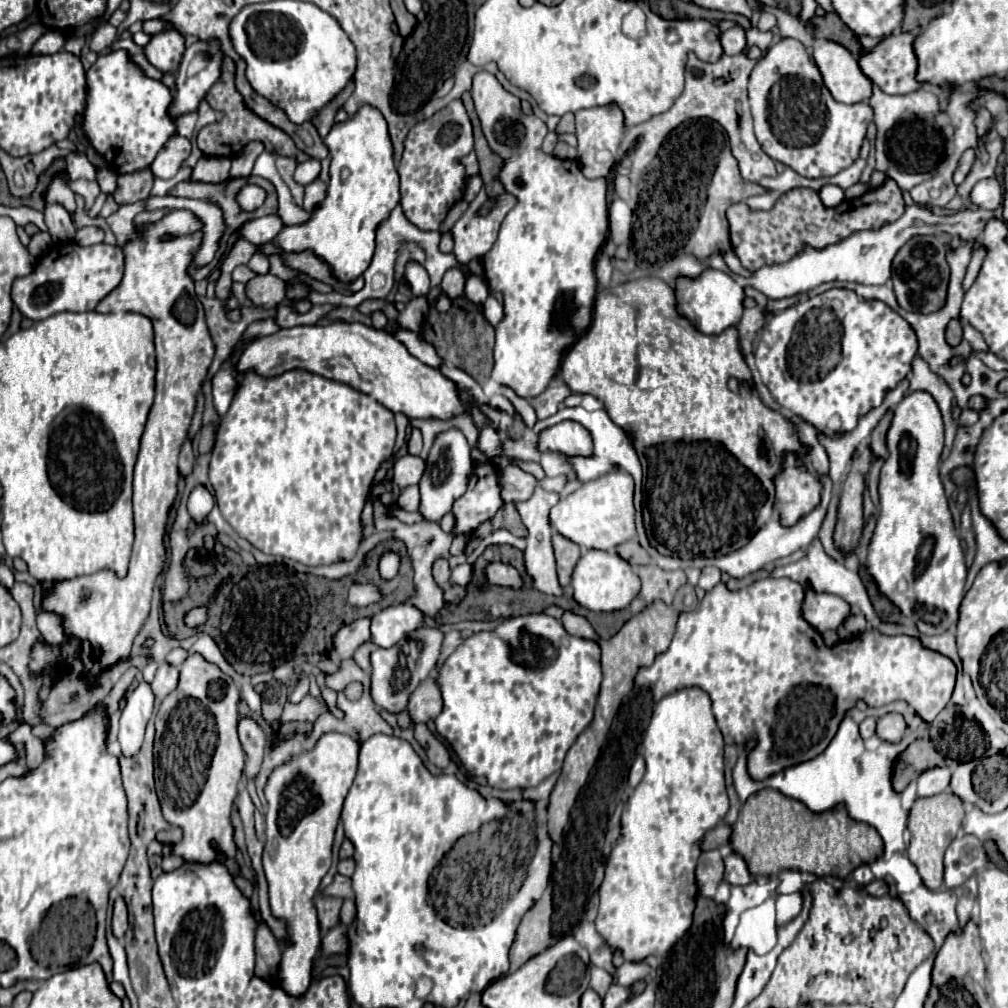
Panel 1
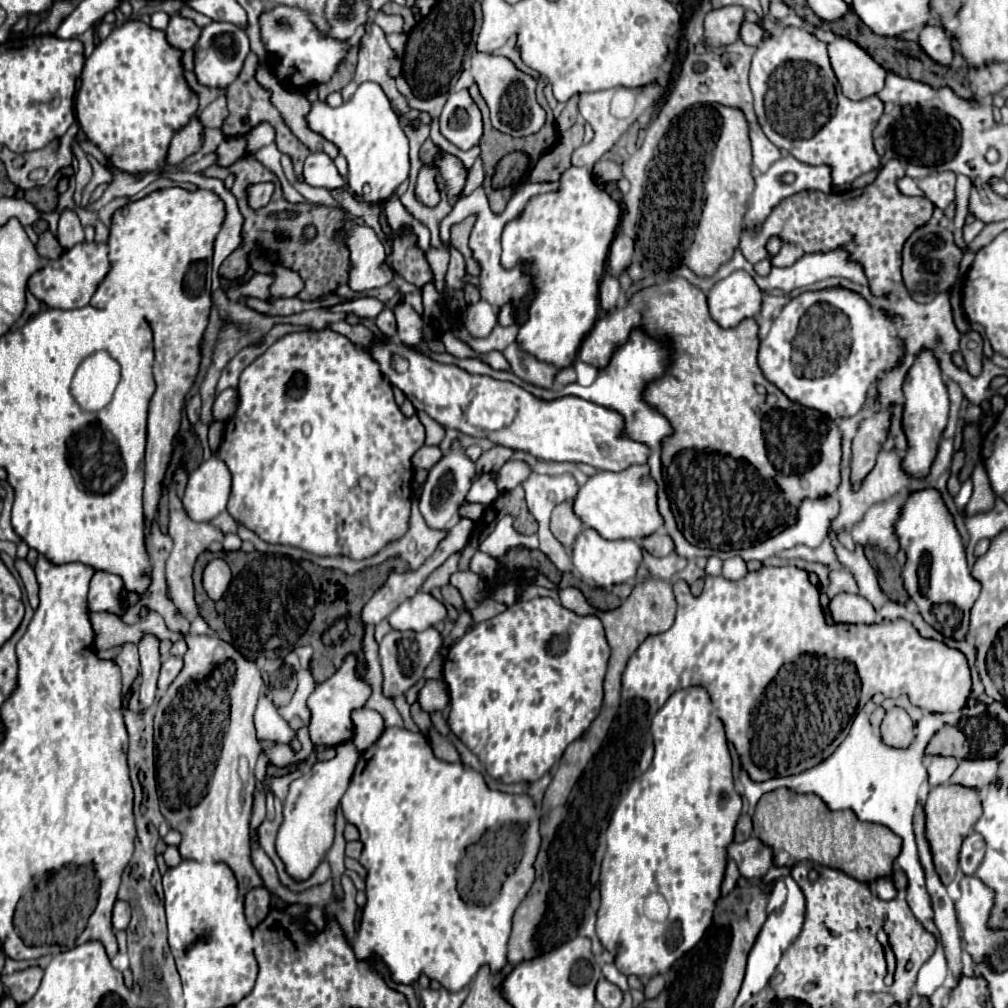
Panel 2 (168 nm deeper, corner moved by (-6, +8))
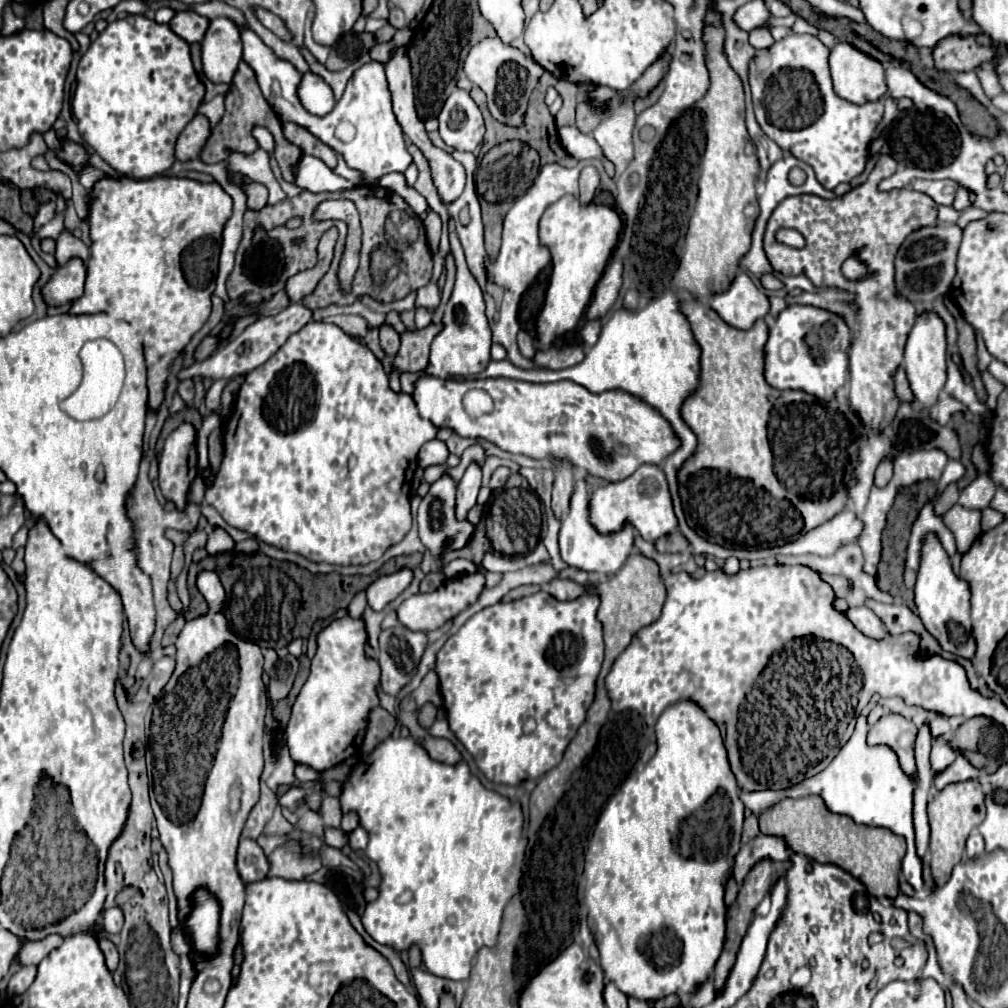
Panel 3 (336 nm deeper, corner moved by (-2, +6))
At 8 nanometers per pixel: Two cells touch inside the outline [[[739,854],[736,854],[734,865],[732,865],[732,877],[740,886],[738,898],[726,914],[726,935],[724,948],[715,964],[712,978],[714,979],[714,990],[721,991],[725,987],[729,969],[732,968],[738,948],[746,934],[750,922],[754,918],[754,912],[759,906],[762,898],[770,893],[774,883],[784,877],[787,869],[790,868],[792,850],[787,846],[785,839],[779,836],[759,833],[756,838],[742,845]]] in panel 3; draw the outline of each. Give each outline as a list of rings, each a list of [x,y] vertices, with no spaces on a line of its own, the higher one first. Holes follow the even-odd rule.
[[[763,833],[742,845],[738,853],[732,865],[732,877],[740,887],[747,873],[759,860],[770,858],[774,861],[788,861],[792,856],[792,850],[787,846],[785,839]]]
[[[764,858],[764,860],[759,860],[757,864],[753,865],[753,868],[747,873],[744,878],[744,882],[739,889],[738,898],[731,907],[728,908],[726,914],[726,935],[724,940],[724,948],[721,951],[720,957],[715,964],[714,971],[712,972],[712,978],[714,979],[714,990],[721,991],[725,987],[725,982],[727,981],[727,975],[729,974],[729,969],[732,968],[738,948],[746,934],[750,922],[754,918],[754,912],[759,906],[762,898],[770,893],[774,883],[777,883],[779,878],[784,877],[787,869],[790,868],[791,861],[774,861],[770,858]]]

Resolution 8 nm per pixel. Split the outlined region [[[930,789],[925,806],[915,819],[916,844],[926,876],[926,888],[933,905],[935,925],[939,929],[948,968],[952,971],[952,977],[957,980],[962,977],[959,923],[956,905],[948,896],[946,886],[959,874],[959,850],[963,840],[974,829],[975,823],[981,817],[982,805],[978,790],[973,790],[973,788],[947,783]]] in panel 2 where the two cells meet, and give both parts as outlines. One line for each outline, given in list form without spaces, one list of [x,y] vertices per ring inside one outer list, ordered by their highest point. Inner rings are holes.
[[[941,784],[931,787],[927,796],[924,813],[924,836],[930,847],[935,873],[944,886],[950,884],[959,874],[959,850],[966,836],[974,829],[981,817],[982,805],[978,790],[955,784]]]
[[[922,811],[915,819],[915,835],[918,856],[926,876],[926,888],[933,905],[935,925],[939,929],[948,968],[952,971],[952,977],[957,980],[962,977],[962,950],[956,905],[948,896],[946,886],[941,883],[941,879],[935,873],[930,847],[924,836],[924,813]]]

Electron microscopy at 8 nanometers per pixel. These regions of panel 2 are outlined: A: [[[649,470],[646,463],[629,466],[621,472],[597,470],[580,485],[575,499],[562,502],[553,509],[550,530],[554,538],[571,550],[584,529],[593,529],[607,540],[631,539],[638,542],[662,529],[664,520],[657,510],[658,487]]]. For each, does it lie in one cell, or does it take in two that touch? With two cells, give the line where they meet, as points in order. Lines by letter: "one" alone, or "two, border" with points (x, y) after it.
A: two, border (572, 501), (572, 512), (580, 520), (584, 528)

